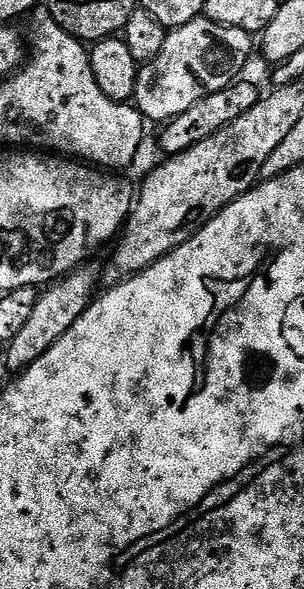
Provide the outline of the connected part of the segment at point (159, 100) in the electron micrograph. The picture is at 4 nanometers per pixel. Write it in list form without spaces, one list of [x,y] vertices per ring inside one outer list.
[[[200,17],[168,34],[161,53],[152,62],[140,66],[135,86],[134,106],[144,120],[158,125],[176,119],[189,105],[230,87],[240,78],[251,55],[252,36],[236,27],[222,27]]]

